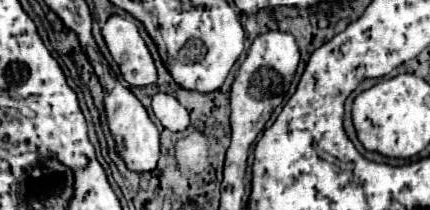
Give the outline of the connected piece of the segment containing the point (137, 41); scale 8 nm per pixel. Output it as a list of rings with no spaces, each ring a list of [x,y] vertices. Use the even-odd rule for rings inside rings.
[[[111,16],[103,28],[103,38],[109,46],[113,60],[119,64],[123,78],[131,86],[157,82],[155,60],[133,20]]]

